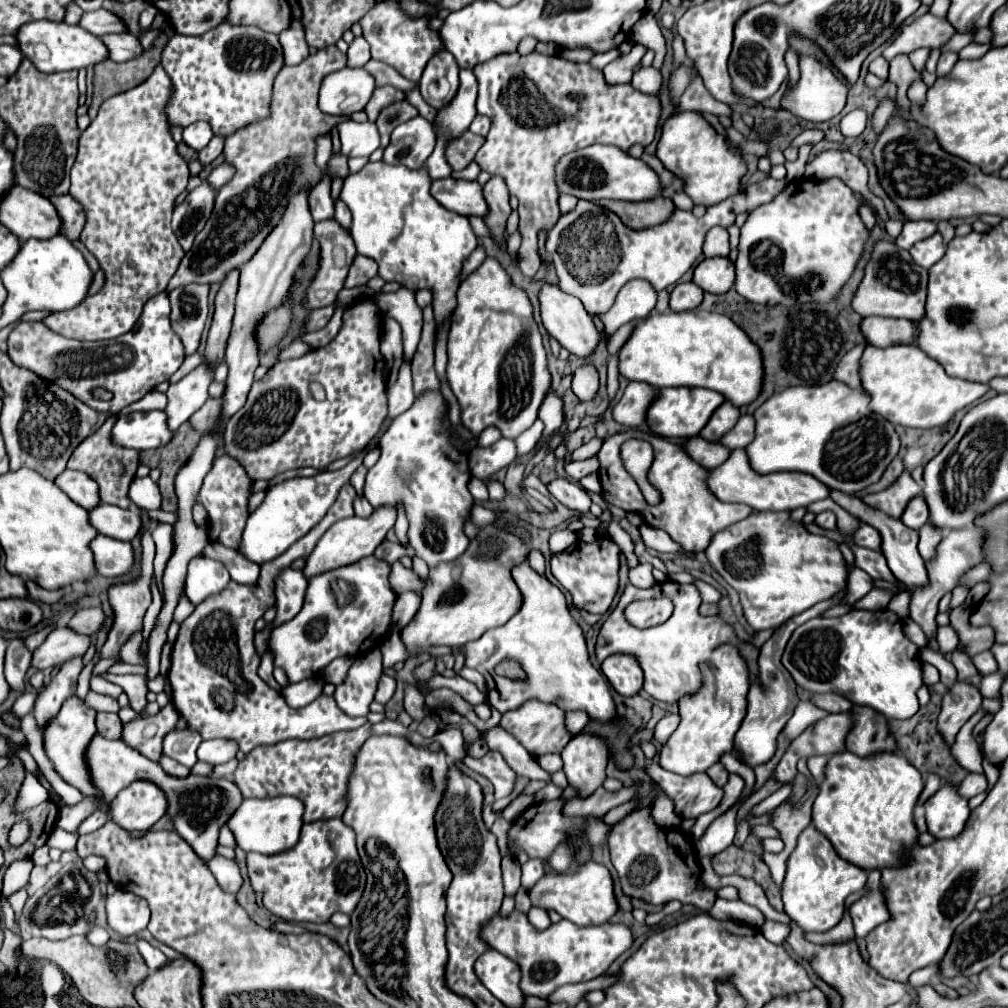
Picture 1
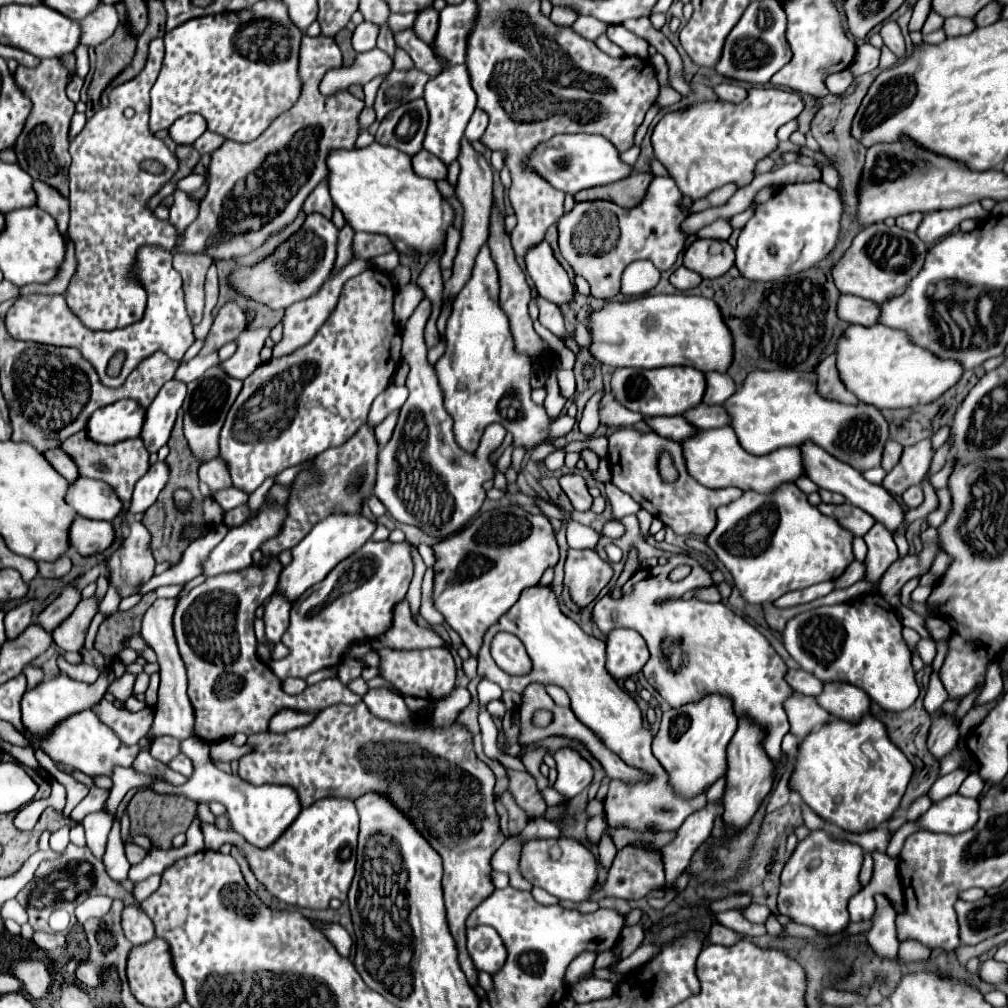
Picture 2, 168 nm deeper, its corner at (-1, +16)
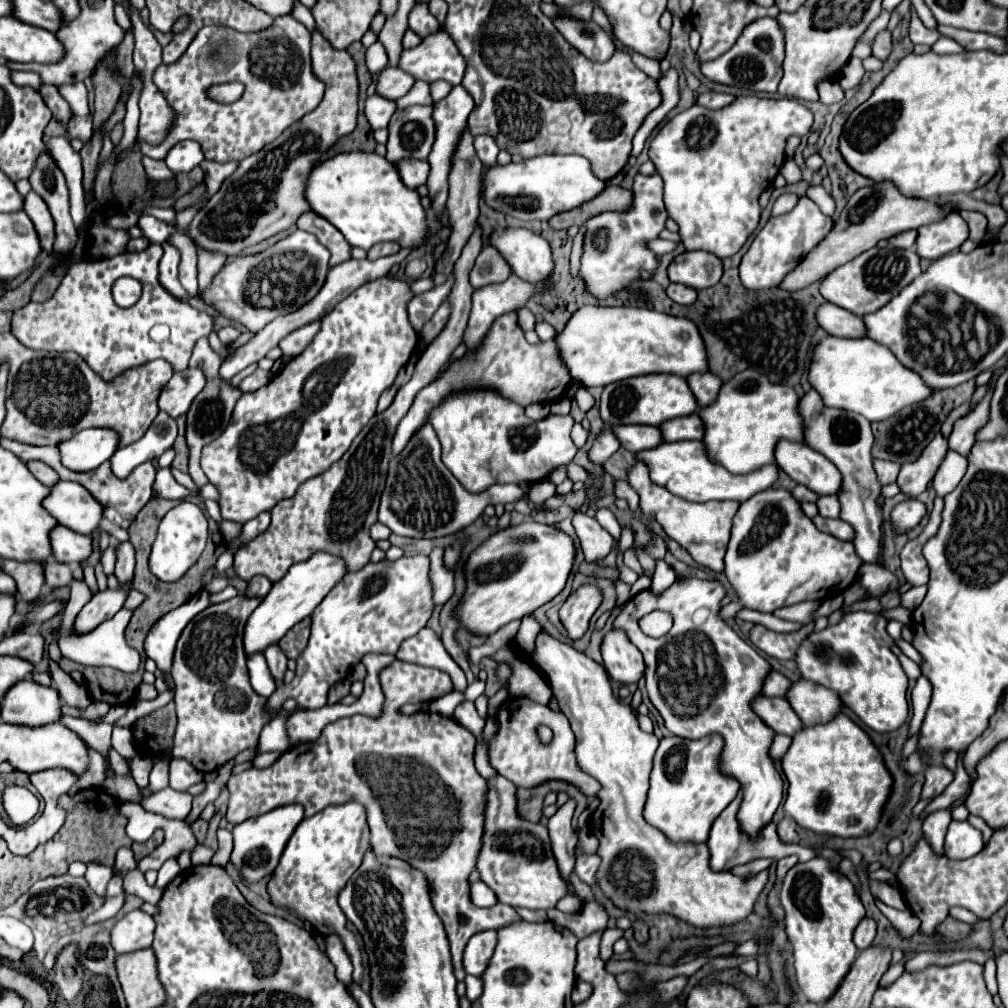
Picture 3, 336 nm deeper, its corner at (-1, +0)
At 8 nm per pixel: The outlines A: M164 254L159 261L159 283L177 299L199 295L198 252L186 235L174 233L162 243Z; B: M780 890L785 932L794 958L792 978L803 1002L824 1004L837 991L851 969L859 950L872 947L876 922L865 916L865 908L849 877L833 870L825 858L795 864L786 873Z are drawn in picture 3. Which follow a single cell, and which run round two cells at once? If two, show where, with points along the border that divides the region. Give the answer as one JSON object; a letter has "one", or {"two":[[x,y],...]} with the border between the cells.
{"A":{"two":[[168,240],[180,254],[177,278],[188,296]]},"B":{"two":[[864,915],[852,933],[853,942],[858,950]]}}

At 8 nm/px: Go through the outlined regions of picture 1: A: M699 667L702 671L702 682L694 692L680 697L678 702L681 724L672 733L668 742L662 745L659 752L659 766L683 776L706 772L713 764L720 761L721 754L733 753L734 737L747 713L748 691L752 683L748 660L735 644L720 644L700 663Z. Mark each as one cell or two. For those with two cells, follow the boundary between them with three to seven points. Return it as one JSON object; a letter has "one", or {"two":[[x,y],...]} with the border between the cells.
{"A":"one"}

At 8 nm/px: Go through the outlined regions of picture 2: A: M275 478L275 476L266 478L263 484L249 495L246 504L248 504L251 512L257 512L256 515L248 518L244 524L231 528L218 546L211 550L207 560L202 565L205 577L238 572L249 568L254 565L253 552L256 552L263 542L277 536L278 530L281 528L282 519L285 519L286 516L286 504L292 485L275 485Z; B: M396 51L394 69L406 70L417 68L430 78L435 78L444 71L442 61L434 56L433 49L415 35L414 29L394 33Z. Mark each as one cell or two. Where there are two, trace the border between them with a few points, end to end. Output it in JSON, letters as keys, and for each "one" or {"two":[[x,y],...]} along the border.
{"A":{"two":[[274,484],[268,490],[263,503],[257,511]]},"B":{"two":[[396,47],[399,46],[404,50],[412,59],[414,66]]}}

